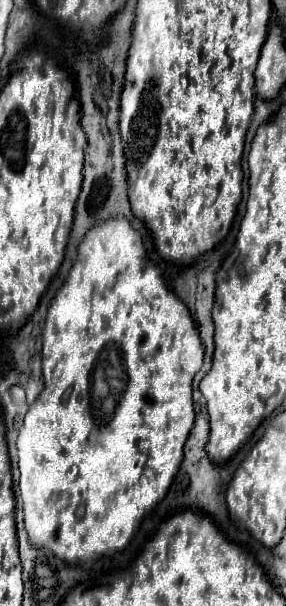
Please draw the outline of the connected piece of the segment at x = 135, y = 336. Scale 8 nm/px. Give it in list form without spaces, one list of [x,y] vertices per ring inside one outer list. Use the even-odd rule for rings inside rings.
[[[108,218],[108,222],[100,222],[100,226],[92,226],[88,234],[84,236],[84,242],[80,242],[78,256],[70,268],[70,274],[62,288],[56,292],[56,296],[50,300],[44,330],[42,330],[42,380],[44,380],[44,392],[36,400],[32,408],[28,408],[28,414],[24,418],[24,424],[18,434],[18,466],[20,466],[20,492],[24,500],[24,524],[28,538],[34,546],[52,550],[58,558],[66,562],[92,562],[100,556],[114,554],[122,550],[134,536],[142,516],[152,510],[168,492],[174,474],[182,462],[182,446],[188,438],[188,432],[194,426],[194,404],[192,404],[192,378],[202,368],[204,360],[204,344],[198,336],[198,328],[186,308],[186,304],[174,294],[172,288],[168,288],[166,280],[162,278],[162,272],[148,260],[144,244],[140,234],[128,224],[126,218]],[[116,344],[120,346],[120,354],[124,358],[126,370],[128,370],[128,382],[120,388],[120,398],[116,398],[116,404],[92,404],[90,400],[90,372],[94,364],[98,362],[100,352],[108,346]],[[84,506],[84,516],[78,518],[76,510]]]

